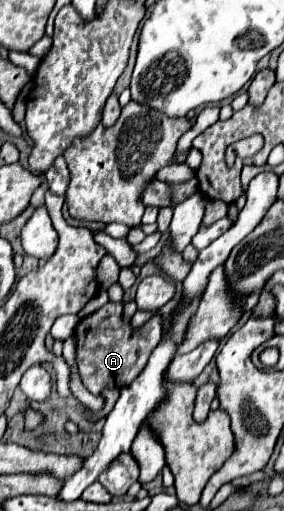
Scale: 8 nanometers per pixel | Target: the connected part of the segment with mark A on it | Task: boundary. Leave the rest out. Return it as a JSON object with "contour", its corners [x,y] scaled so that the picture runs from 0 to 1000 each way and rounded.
{"contour":[[[370,593],[349,609],[278,628],[264,644],[264,706],[292,742],[292,753],[327,773],[356,773],[363,761],[461,753],[525,706],[532,687],[567,659],[567,620],[532,620],[489,648],[468,648],[454,628],[426,624],[426,593]]]}

